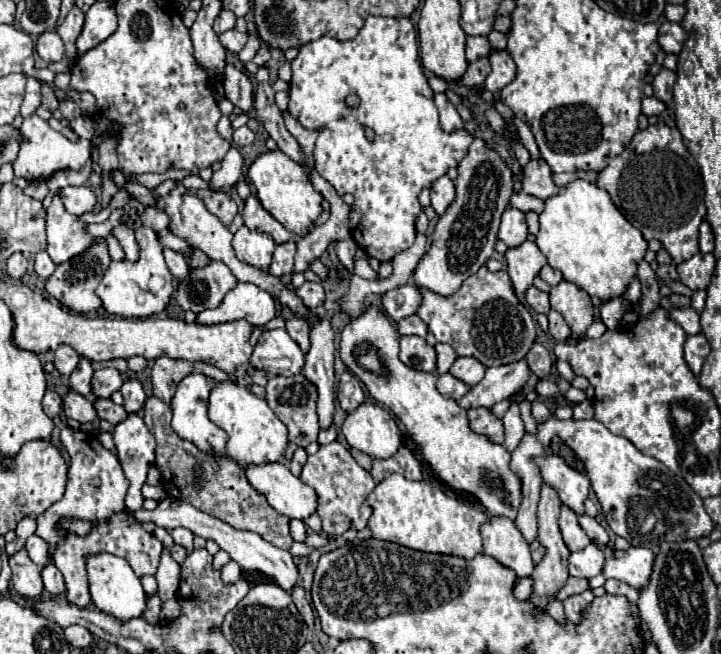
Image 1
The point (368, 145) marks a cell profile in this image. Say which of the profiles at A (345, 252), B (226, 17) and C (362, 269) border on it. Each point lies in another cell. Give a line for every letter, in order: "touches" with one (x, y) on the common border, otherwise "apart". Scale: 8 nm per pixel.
A: touches (354, 240)
B: apart
C: touches (364, 251)

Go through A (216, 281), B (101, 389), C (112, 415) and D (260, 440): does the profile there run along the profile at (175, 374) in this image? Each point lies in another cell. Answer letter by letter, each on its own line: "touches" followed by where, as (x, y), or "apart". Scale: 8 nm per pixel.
A: apart
B: apart
C: apart
D: touches (226, 380)

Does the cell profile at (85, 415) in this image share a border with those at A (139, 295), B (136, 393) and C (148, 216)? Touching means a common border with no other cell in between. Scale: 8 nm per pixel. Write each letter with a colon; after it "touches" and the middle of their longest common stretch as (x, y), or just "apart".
A: apart
B: apart
C: apart

